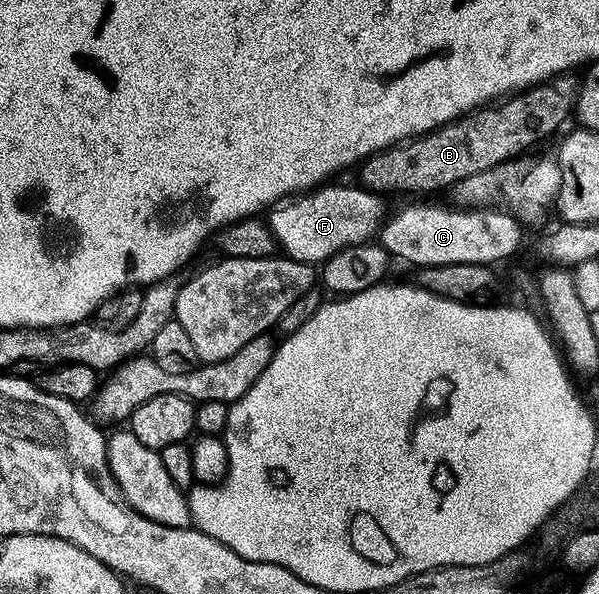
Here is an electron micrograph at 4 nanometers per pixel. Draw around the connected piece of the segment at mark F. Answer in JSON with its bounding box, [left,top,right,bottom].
[267,185,385,265]

